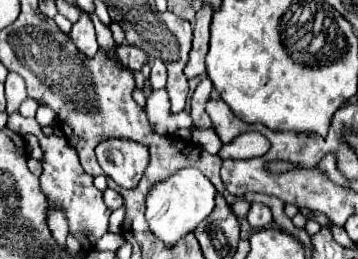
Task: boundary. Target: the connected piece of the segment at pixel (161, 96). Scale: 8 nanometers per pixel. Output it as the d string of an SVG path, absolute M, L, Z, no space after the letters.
M154 90L150 94L150 98L146 100L146 116L150 126L154 128L154 132L162 134L162 136L174 136L176 130L180 128L190 128L192 124L192 116L186 111L179 114L170 112L170 102L166 96L166 90Z

